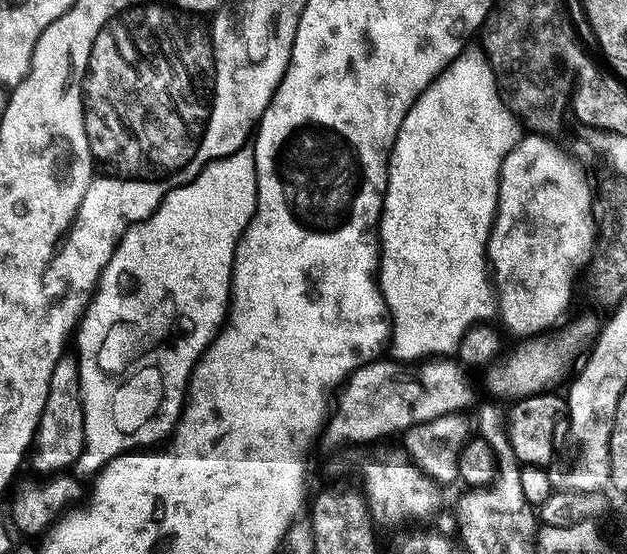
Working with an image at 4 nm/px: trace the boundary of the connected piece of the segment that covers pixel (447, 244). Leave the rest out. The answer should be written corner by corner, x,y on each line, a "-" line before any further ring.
471,48
463,49
451,63
447,65
447,69
443,70
439,75
433,80
433,84
429,84
429,88
425,88
423,95
414,102
414,104
409,108
409,112
405,116
405,120
401,124
401,128
397,132
395,137
395,146
391,150
389,155
389,161
387,164
387,191
383,197
383,215
379,217
379,224
377,227
377,237
379,239
379,269
377,271
377,277
379,279
379,291
383,293
383,299
387,305
387,312
391,316
391,336
389,339
389,350
392,350
394,357
398,359
400,363
411,364
416,360
430,359
432,356
447,356
452,352
458,351
459,341
461,336
467,331
470,326
476,324
486,323
488,320
494,319
497,314
497,307
495,304
495,291
493,289
493,283
489,277
489,263
487,261
487,241
491,235
491,228
495,225
495,205
499,203
499,173
503,167
503,161
505,156
509,156
509,152
512,148
519,143
521,137
521,123
515,116
514,110
511,109
508,99
505,97
499,82
495,78
495,73
493,68
489,64
486,54
483,53
482,49

